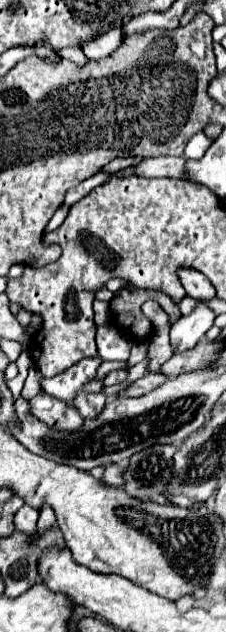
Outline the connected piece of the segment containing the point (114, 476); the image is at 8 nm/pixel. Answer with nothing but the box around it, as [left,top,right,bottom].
[103,465,123,487]

